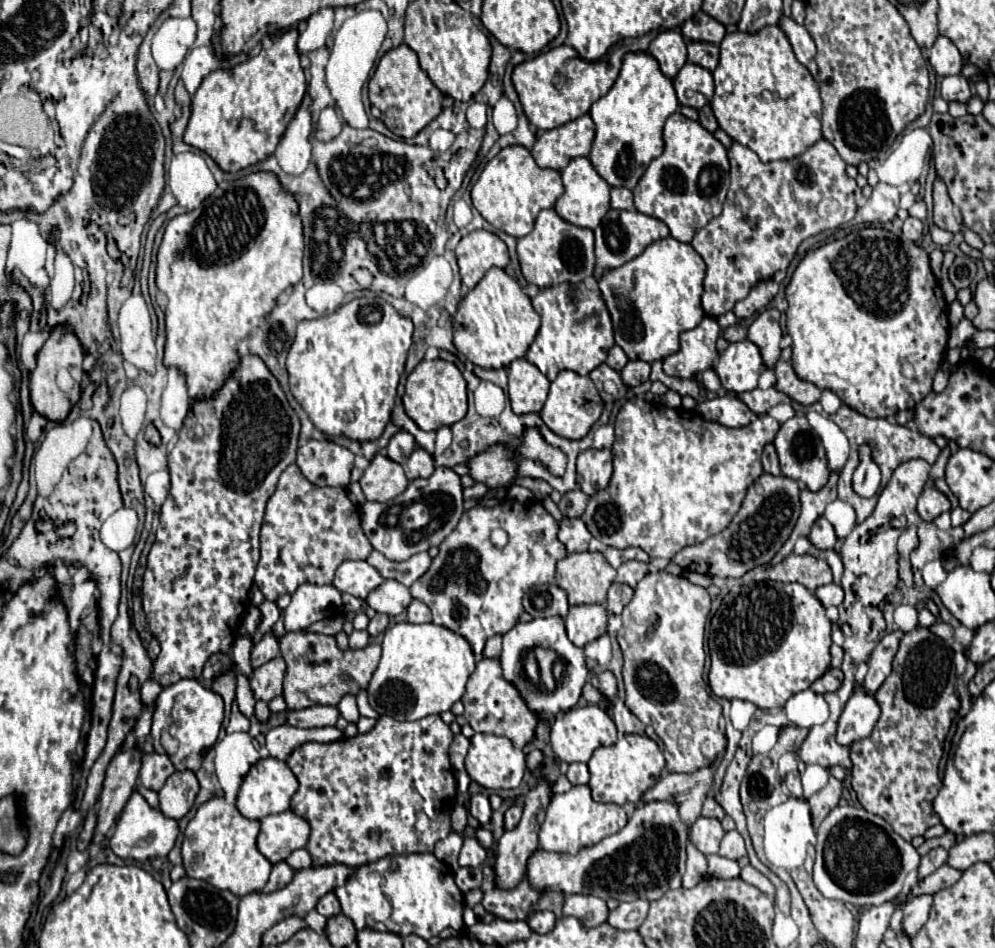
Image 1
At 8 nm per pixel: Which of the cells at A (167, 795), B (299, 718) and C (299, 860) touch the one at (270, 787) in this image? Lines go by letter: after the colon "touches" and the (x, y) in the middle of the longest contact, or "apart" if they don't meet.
A: apart
B: apart
C: apart

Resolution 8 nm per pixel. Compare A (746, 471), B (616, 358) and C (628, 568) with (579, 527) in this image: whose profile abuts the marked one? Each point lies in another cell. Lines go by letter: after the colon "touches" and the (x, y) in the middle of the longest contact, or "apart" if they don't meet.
A: touches (586, 526)
B: apart
C: apart

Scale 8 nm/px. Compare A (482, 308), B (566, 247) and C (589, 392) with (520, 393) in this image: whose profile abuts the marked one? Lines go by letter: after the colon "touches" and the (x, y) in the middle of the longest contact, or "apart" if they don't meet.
A: touches (513, 360)
B: apart
C: touches (546, 397)

